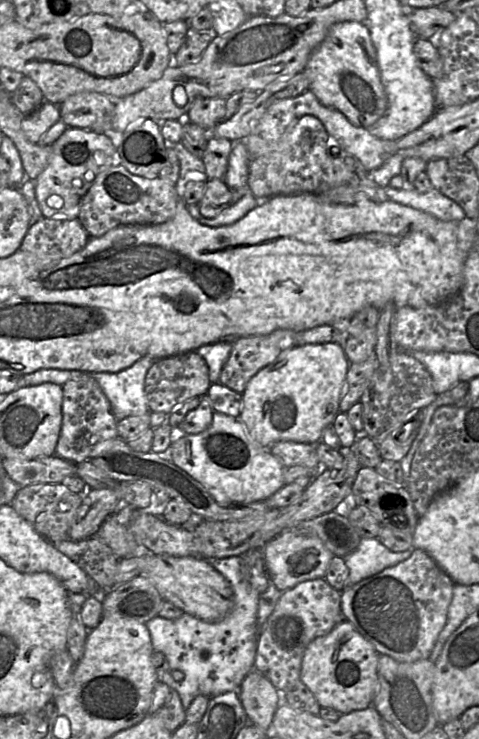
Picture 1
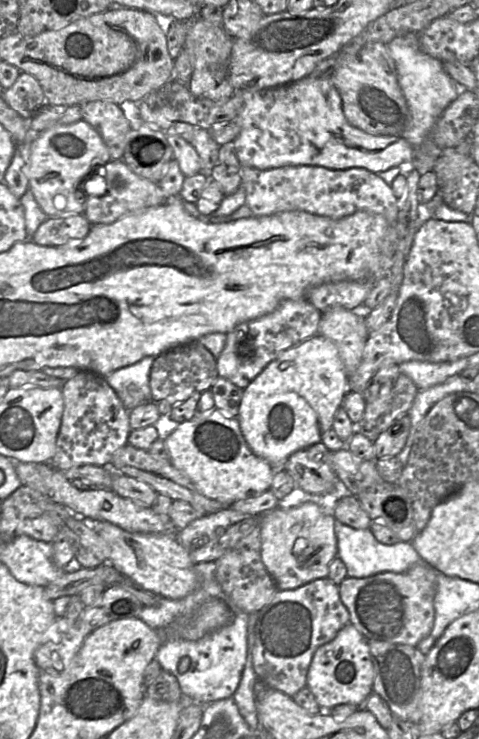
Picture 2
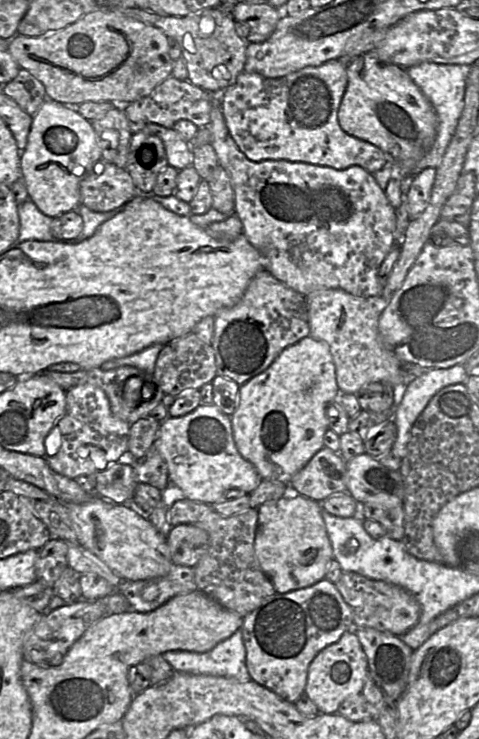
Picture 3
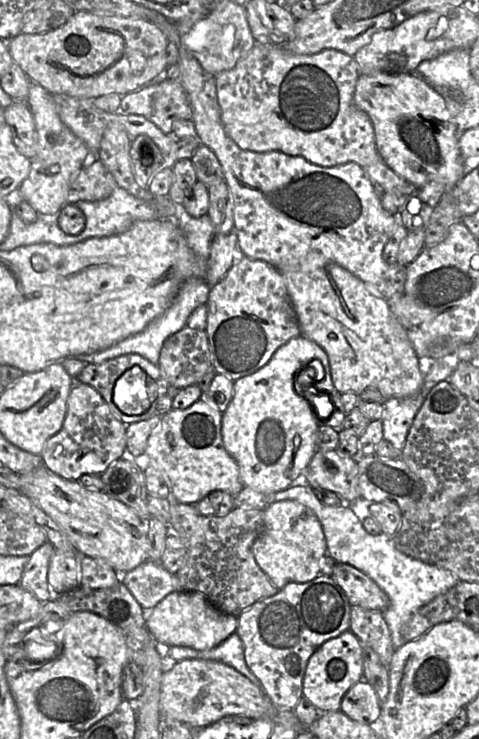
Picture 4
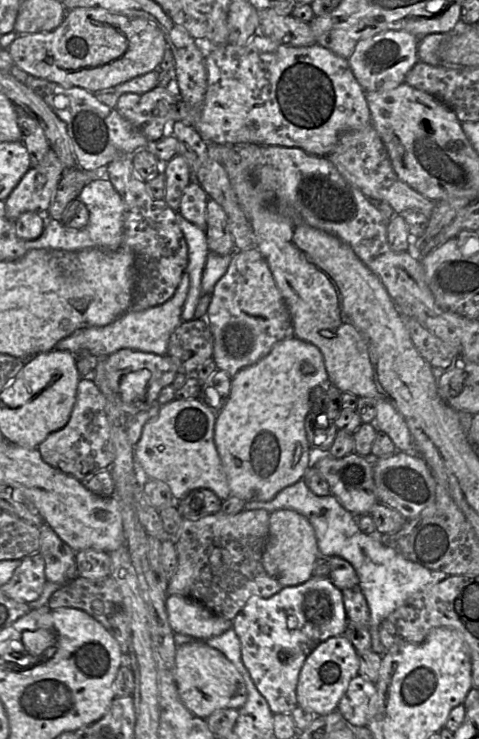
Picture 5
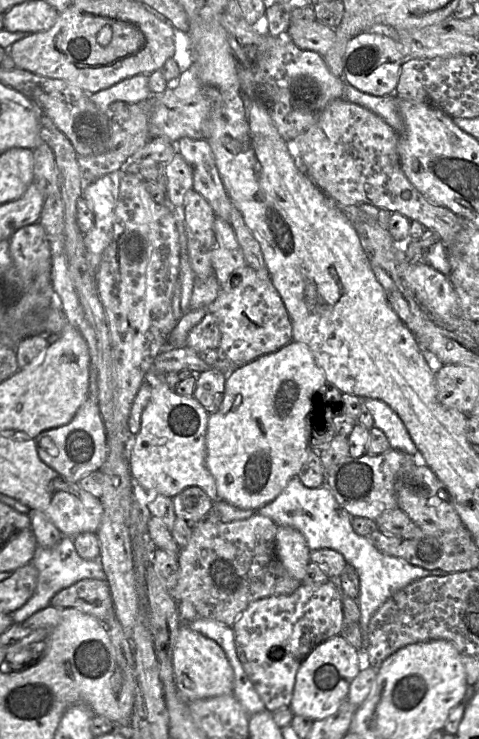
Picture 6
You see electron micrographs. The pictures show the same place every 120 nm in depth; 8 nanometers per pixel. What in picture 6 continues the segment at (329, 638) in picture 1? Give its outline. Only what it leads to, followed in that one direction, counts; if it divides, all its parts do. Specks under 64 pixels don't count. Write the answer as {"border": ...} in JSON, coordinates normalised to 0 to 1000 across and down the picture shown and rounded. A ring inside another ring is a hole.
{"border":[[[710,858],[662,873],[626,900],[605,959],[614,968],[645,970],[656,976],[693,966],[724,947],[731,927],[756,907],[756,888]]]}

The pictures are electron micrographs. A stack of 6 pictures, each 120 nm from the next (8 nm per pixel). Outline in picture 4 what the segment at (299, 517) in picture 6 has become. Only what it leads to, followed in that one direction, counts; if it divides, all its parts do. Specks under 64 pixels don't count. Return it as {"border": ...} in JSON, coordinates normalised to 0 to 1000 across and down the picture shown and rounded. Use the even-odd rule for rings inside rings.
{"border":[[[645,656],[603,658],[576,666],[568,678],[616,677],[653,691],[664,701],[678,727],[683,750],[701,762],[729,763],[770,779],[810,805],[814,819],[800,835],[814,851],[825,878],[846,873],[839,850],[858,834],[881,820],[914,805],[929,802],[960,785],[952,778],[925,769],[891,763],[833,746],[818,725],[775,724],[756,712],[756,705],[724,681],[704,685],[674,682]]]}

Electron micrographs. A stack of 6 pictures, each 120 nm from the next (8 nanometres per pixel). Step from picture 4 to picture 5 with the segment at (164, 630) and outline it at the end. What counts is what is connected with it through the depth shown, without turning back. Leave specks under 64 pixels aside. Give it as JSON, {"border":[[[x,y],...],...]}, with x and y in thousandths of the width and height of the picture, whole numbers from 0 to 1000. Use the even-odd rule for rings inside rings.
{"border":[[[351,805],[344,815],[351,842],[365,858],[428,867],[484,848],[484,840],[459,835],[418,815],[378,805]]]}

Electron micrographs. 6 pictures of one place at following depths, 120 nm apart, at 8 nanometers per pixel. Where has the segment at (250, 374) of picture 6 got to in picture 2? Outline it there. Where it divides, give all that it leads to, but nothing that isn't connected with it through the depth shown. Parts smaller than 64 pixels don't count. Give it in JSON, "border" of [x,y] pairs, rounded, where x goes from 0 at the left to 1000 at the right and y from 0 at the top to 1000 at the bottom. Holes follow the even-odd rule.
{"border":[[[666,452],[635,460],[626,465],[589,476],[580,484],[564,490],[551,501],[507,528],[495,568],[505,589],[530,614],[555,622],[572,635],[591,633],[597,622],[614,612],[643,606],[670,598],[683,583],[693,581],[697,563],[706,552],[714,551],[716,540],[727,530],[727,516],[720,495],[708,480],[701,467],[687,459]]]}

